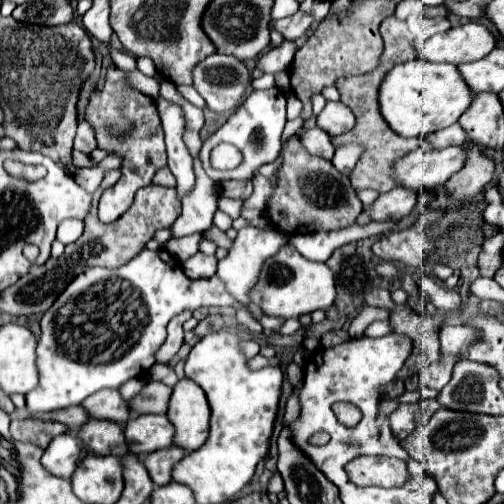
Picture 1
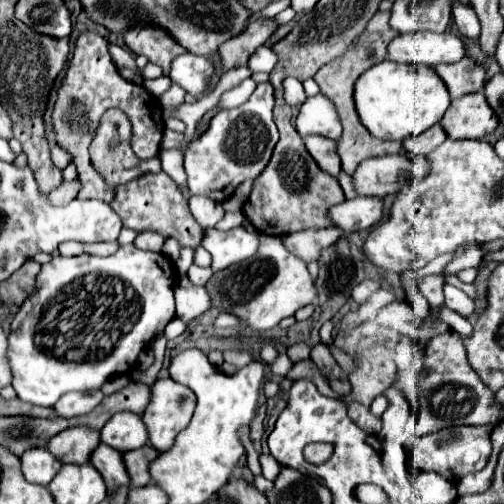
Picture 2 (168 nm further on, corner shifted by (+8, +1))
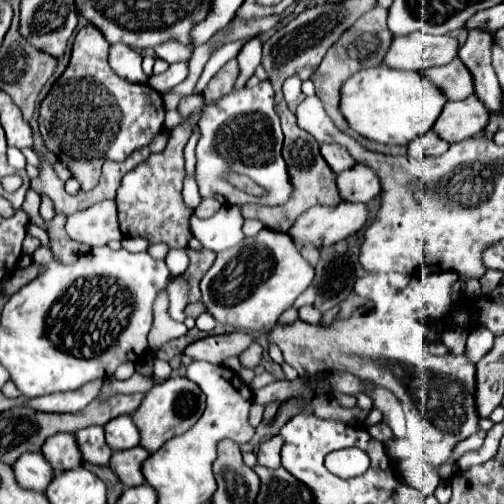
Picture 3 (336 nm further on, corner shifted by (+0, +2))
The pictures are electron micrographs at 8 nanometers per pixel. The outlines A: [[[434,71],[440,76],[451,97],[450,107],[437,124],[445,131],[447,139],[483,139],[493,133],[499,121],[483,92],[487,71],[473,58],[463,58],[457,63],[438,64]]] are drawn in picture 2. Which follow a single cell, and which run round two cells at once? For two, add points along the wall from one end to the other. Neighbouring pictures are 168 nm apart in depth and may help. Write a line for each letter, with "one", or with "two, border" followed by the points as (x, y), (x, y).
A: two, border (482, 92), (471, 92), (451, 100)

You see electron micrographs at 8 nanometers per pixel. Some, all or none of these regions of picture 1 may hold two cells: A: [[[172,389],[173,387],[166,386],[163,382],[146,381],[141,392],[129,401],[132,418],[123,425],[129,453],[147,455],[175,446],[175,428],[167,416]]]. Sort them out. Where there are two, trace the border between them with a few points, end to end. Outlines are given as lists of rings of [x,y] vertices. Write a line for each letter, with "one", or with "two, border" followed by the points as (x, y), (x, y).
A: two, border (166, 415), (164, 413), (145, 413), (137, 414), (132, 418)

